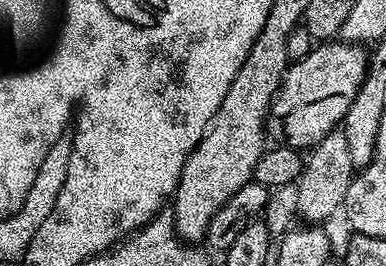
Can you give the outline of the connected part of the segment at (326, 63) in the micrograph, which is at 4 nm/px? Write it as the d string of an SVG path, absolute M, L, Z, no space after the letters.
M323 41L318 45L313 46L311 48L311 52L304 57L303 59L299 59L295 62L292 62L290 66L287 68L287 72L283 75L283 83L279 86L279 93L277 96L277 101L272 103L271 105L271 115L277 117L280 115L283 118L283 135L285 138L286 146L293 147L296 149L311 149L315 147L317 143L322 141L322 139L330 133L330 131L336 130L342 124L343 118L345 117L345 113L349 109L349 105L353 105L353 97L357 97L357 89L361 89L361 81L365 81L365 77L367 76L367 61L369 55L366 50L358 43L345 43L342 41Z

